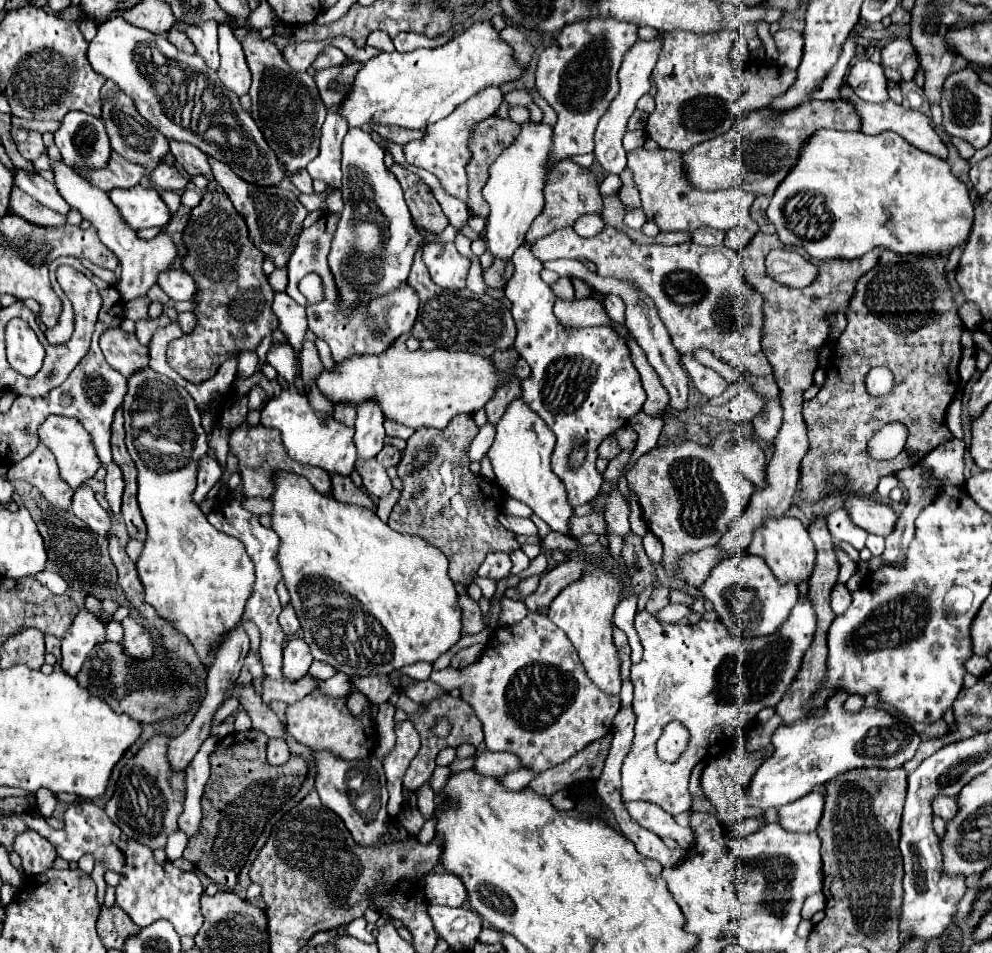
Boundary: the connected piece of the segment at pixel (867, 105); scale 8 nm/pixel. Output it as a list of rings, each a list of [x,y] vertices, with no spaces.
[[[842,84],[840,86],[840,100],[846,100],[846,102],[852,102],[854,108],[856,108],[856,114],[860,118],[860,132],[864,134],[878,134],[882,130],[892,130],[896,134],[900,134],[904,140],[908,140],[912,146],[924,150],[924,152],[930,152],[938,158],[946,158],[948,156],[948,150],[946,146],[942,144],[940,136],[936,134],[936,130],[930,126],[930,120],[928,116],[924,116],[922,112],[916,112],[916,110],[910,110],[910,108],[904,108],[900,104],[894,104],[892,100],[888,102],[880,102],[880,104],[872,104],[872,102],[864,102],[862,98],[856,98],[856,94],[852,94],[852,88]]]

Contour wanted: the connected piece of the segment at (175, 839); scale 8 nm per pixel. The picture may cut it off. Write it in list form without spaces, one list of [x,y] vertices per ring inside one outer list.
[[[178,830],[176,834],[172,834],[172,838],[168,838],[166,856],[168,856],[170,862],[182,858],[182,852],[184,852],[184,848],[186,848],[186,842],[188,842],[188,838],[186,838],[186,834],[180,832],[180,830]]]

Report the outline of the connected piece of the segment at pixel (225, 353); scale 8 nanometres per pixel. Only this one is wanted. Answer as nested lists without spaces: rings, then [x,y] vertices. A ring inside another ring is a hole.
[[[204,192],[202,202],[192,210],[190,220],[182,232],[182,240],[186,246],[186,256],[182,258],[182,268],[196,280],[198,292],[192,300],[194,304],[194,316],[196,316],[196,328],[190,334],[184,334],[176,342],[168,346],[168,364],[188,382],[204,382],[206,378],[214,376],[220,364],[224,364],[230,356],[238,356],[246,350],[256,352],[262,338],[270,336],[278,328],[278,318],[272,312],[272,298],[274,290],[268,284],[268,276],[262,270],[264,254],[252,246],[248,238],[248,226],[244,222],[244,216],[228,202],[228,196],[224,192]]]

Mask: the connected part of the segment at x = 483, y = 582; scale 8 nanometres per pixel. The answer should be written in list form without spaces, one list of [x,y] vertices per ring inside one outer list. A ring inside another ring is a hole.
[[[474,578],[474,584],[480,586],[482,596],[488,598],[488,600],[490,600],[490,598],[494,596],[494,592],[496,592],[496,582],[490,580],[490,578]]]

